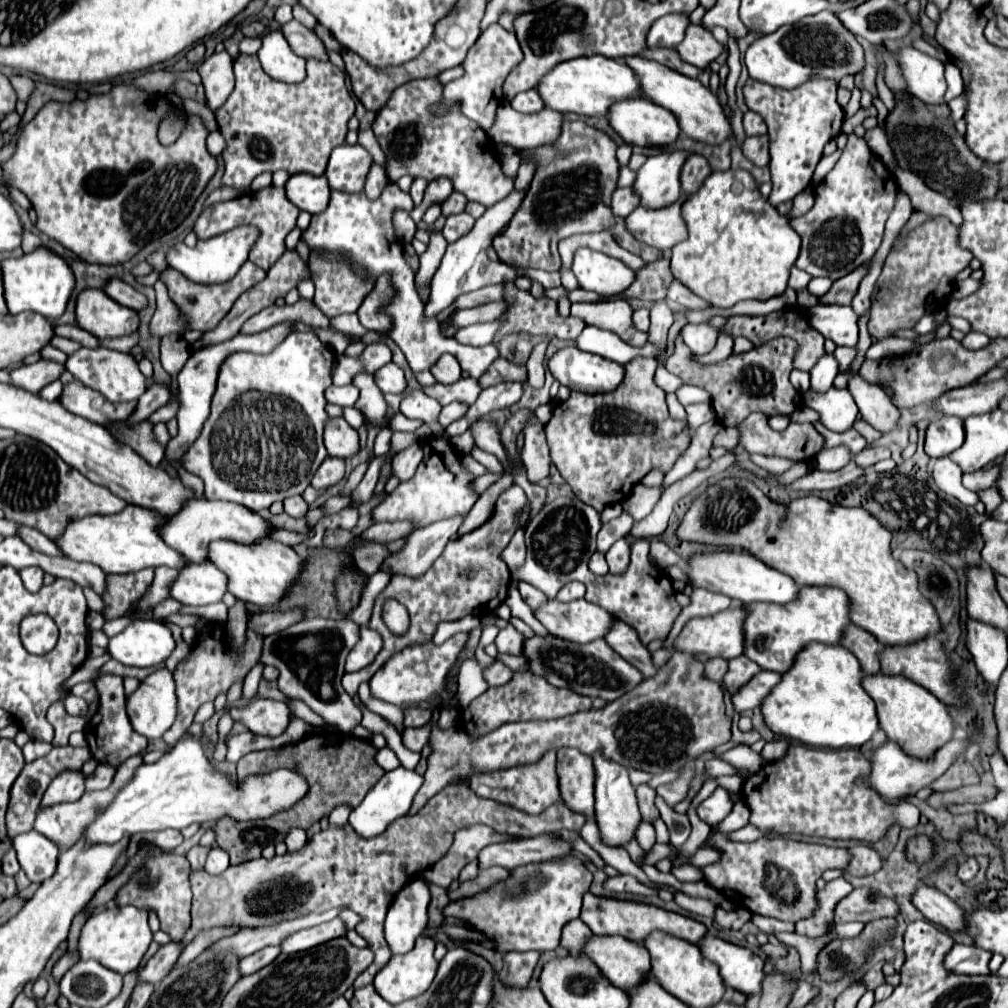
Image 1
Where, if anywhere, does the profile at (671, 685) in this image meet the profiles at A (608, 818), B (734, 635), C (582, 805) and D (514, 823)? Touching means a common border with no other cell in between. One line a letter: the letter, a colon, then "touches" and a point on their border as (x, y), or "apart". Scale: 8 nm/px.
A: touches (609, 759)
B: touches (684, 652)
C: touches (577, 750)
D: touches (428, 800)

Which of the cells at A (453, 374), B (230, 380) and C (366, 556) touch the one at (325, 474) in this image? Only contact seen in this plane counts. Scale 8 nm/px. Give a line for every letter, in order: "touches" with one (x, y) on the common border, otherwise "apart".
A: apart
B: touches (318, 468)
C: apart

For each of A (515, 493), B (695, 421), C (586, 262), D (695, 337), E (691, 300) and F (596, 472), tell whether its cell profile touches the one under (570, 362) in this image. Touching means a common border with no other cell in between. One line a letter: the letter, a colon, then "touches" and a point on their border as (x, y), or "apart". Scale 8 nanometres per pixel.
A: apart
B: apart
C: apart
D: apart
E: apart
F: touches (603, 392)

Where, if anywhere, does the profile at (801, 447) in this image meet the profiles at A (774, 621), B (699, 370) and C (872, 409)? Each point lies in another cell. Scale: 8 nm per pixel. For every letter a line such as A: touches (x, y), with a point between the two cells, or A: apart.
A: apart
B: touches (749, 415)
C: apart

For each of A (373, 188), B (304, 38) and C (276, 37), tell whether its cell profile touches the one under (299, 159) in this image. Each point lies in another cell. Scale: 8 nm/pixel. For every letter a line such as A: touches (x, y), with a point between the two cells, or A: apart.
A: apart
B: touches (317, 59)
C: touches (280, 80)

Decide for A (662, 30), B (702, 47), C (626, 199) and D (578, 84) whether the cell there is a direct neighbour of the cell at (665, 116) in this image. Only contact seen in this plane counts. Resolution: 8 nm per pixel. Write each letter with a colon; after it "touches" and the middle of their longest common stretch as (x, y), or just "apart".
A: apart
B: apart
C: apart
D: touches (622, 99)

